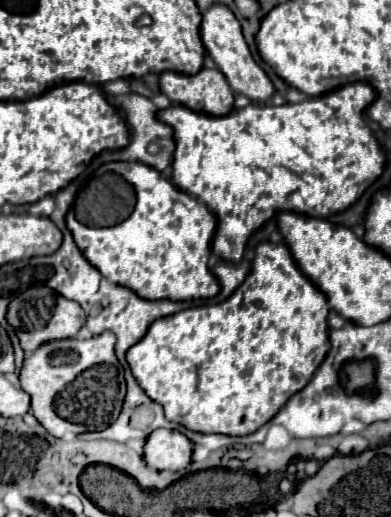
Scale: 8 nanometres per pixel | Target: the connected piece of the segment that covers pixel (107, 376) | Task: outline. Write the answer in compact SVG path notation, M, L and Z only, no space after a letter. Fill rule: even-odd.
M104 331L86 341L62 339L44 343L26 359L20 371L20 385L32 397L32 415L48 433L54 437L78 437L80 433L102 431L118 419L126 397L126 379L114 345L116 335Z

